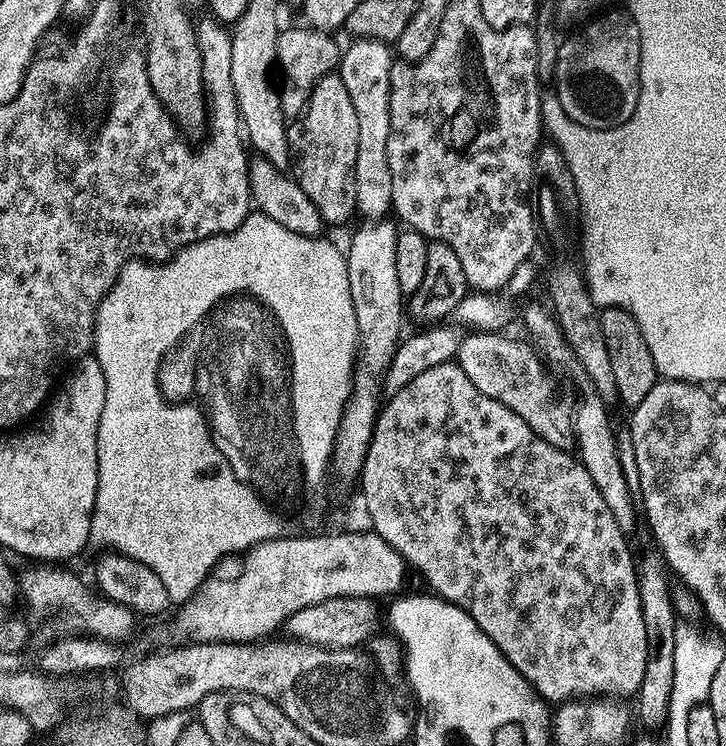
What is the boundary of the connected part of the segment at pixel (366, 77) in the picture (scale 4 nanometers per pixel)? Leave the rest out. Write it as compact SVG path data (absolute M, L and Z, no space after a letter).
M359 38L351 41L349 48L343 49L338 65L338 75L342 82L346 82L346 90L350 90L350 100L358 114L358 162L354 174L354 190L356 191L356 210L364 218L382 218L393 211L392 195L394 186L390 176L390 162L388 161L388 139L392 133L390 120L390 90L392 89L392 52L387 43L382 40L362 40Z

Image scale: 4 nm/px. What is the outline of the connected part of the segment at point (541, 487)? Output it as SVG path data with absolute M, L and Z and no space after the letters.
M449 362L423 371L422 374L419 374L408 385L403 386L398 394L392 396L381 407L376 417L376 425L372 431L372 441L369 442L366 450L364 464L360 467L358 490L359 488L361 492L359 492L359 495L364 501L364 511L367 519L370 521L371 531L377 532L411 567L413 564L424 575L425 582L432 587L429 589L435 595L442 600L448 600L454 606L458 606L466 614L470 614L470 618L474 618L474 622L482 630L482 634L486 634L486 638L490 638L490 642L494 642L494 646L498 646L498 650L508 659L510 666L514 666L514 670L518 670L518 674L522 674L522 678L529 680L533 688L544 697L545 701L568 702L573 698L592 698L597 694L617 697L626 695L628 698L635 697L637 690L642 686L642 674L646 674L646 650L648 649L648 643L646 642L646 622L642 622L642 602L639 600L640 591L636 581L634 552L628 549L629 537L618 526L618 522L614 522L614 514L610 514L610 506L606 506L606 498L602 498L600 488L594 486L594 478L590 478L586 466L582 466L579 459L571 451L555 448L553 444L546 442L534 430L530 430L530 426L526 426L526 422L522 422L522 418L518 418L518 414L514 414L514 410L502 406L502 402L498 402L494 398L486 398L486 394L482 394L482 390L478 390L478 386L474 386L474 382L470 382L470 378L466 378L466 374L462 371L459 364Z

